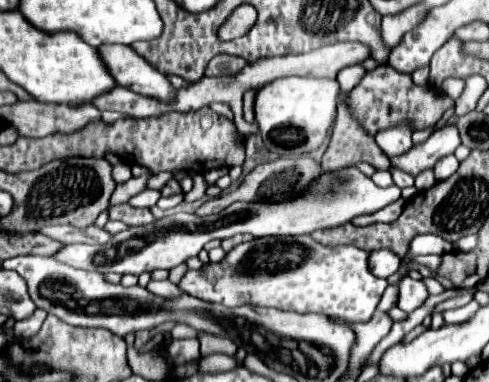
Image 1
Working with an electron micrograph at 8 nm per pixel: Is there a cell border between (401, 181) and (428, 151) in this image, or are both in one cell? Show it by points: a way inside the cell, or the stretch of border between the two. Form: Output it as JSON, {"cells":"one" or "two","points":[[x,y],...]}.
{"cells":"two","points":[[393,166],[415,177]]}

